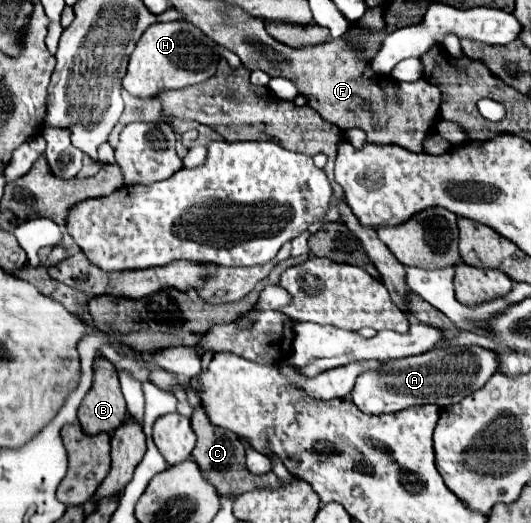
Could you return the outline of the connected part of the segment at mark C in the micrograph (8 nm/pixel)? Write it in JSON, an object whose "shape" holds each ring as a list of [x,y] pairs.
{"shape":[[[197,407],[191,415],[191,427],[197,435],[197,445],[191,453],[193,461],[199,465],[199,469],[203,471],[203,477],[209,479],[209,483],[215,485],[215,489],[219,491],[219,497],[239,497],[241,493],[253,491],[253,489],[279,489],[281,481],[277,479],[275,473],[267,473],[267,475],[253,475],[247,471],[245,467],[245,447],[239,441],[239,437],[231,431],[225,429],[217,429],[209,423],[205,411],[201,407]]]}

